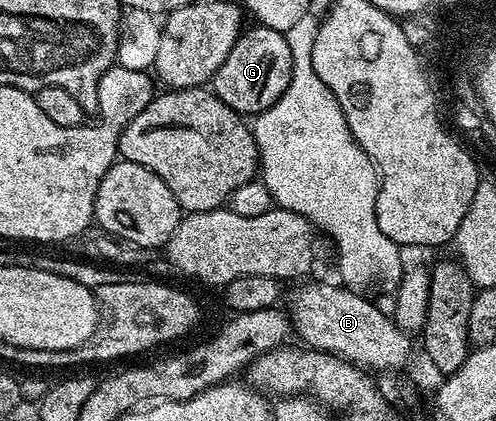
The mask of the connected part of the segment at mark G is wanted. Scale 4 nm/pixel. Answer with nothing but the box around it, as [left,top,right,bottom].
[211,24,292,116]

